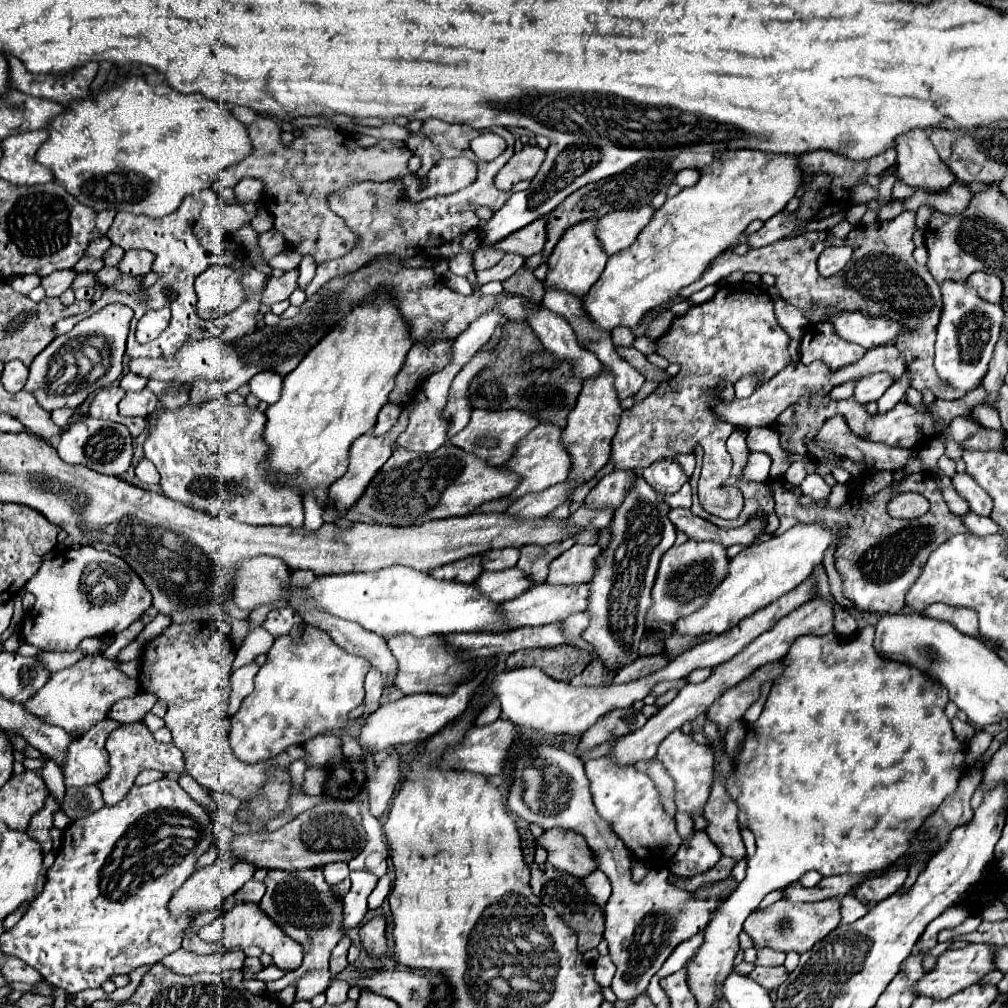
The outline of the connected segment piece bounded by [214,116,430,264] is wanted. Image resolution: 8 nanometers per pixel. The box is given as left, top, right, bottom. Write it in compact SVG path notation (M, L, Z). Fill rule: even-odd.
M258 116L248 126L248 136L252 142L252 152L242 162L228 166L220 172L214 188L234 186L234 180L244 176L254 176L264 182L264 206L274 216L274 228L284 234L286 242L298 250L302 256L312 254L314 260L326 262L340 258L356 246L356 234L346 228L342 218L328 210L328 194L350 184L374 180L402 180L406 184L406 194L410 200L430 198L420 186L420 180L406 168L412 152L400 142L380 140L370 148L358 146L352 136L336 132L332 128L304 128L302 136L294 138L292 144L282 144L280 128L274 120Z

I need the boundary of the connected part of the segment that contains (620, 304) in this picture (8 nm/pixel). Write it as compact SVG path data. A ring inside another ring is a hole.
M726 150L722 158L716 158L710 166L700 168L700 172L700 182L692 188L680 190L674 198L668 198L664 206L654 212L648 226L638 234L636 242L628 250L608 258L600 280L584 296L584 308L600 328L610 332L614 326L638 326L646 312L664 306L668 300L678 296L678 290L696 282L718 254L736 244L738 236L750 222L768 220L772 214L782 212L802 182L796 156L766 154L758 150Z

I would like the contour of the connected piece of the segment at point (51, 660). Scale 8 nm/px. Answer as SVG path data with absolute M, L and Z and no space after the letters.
M80 648L74 650L74 652L44 652L38 656L38 660L50 670L50 672L58 672L58 670L64 670L66 666L72 666L74 662L86 658L88 654L82 652Z

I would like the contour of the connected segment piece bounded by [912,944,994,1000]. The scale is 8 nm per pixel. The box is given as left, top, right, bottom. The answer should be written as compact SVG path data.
M966 944L964 948L960 950L946 950L938 960L936 960L936 966L926 972L914 986L912 986L912 992L916 996L928 996L928 998L934 998L934 1000L944 1000L960 990L964 990L966 986L972 986L972 984L978 984L990 970L994 970L994 964L992 964L992 948L988 944Z

